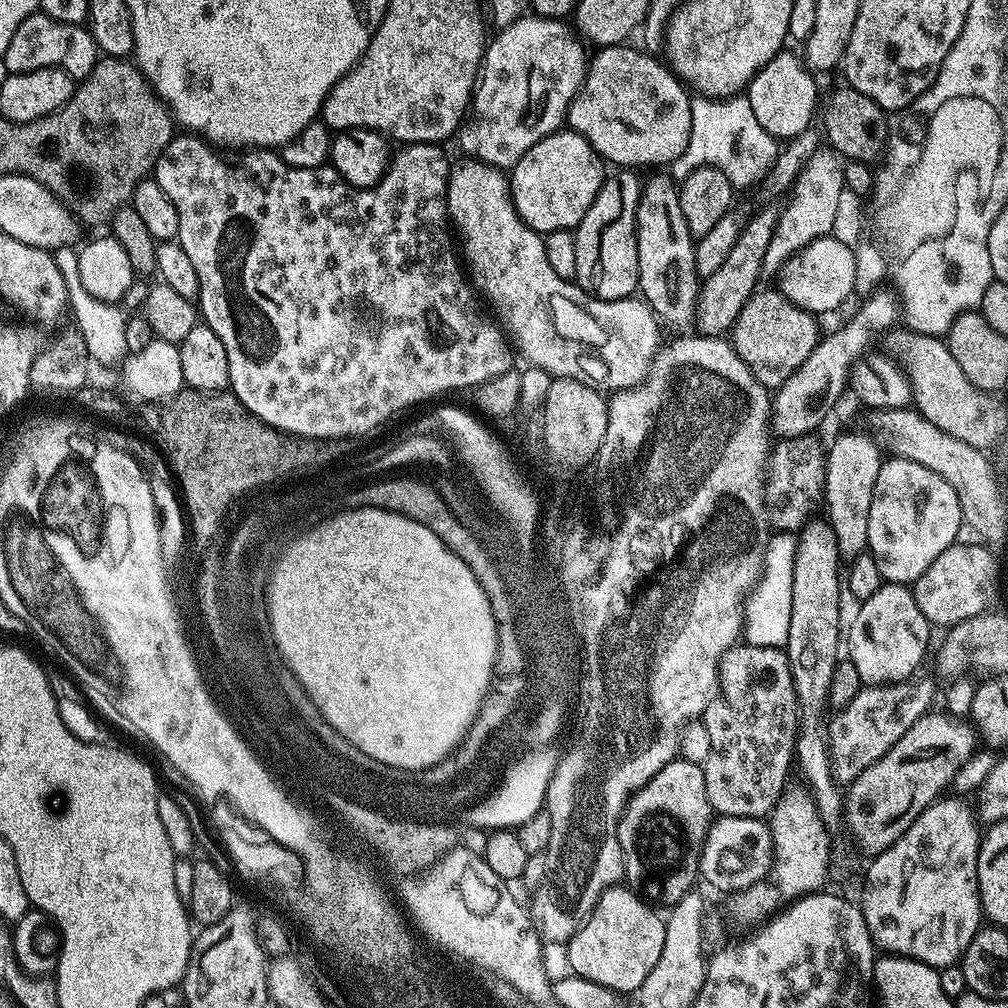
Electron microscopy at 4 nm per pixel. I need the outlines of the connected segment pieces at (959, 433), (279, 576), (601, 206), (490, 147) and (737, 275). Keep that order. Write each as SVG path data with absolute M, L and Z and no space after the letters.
M904 326L884 332L882 339L883 351L900 365L912 387L912 404L916 411L934 422L938 430L946 430L946 434L954 434L954 438L962 438L962 442L970 442L970 446L988 450L999 438L1004 426L1001 401L980 392L970 383L962 374L958 362L954 362L954 354L950 354L947 343L941 337L927 336Z
M344 508L335 514L323 519L319 524L313 525L312 528L303 534L297 535L279 553L278 559L275 561L274 567L270 572L271 579L266 584L266 609L268 620L271 624L272 638L274 641L275 651L281 652L282 660L289 670L300 681L301 687L304 689L306 696L316 704L317 709L325 718L330 727L338 732L344 739L348 739L354 746L363 752L372 752L372 756L380 756L380 760L388 760L388 764L408 764L408 768L416 771L417 768L430 767L438 761L447 758L455 751L457 744L466 735L469 726L474 722L475 716L479 714L480 705L487 695L490 685L493 682L494 669L496 666L496 616L492 613L492 604L490 603L489 593L482 590L481 580L476 578L470 566L466 566L466 562L462 562L462 558L458 558L458 554L451 552L445 545L444 539L438 536L434 530L426 530L426 526L422 526L422 522L414 522L409 517L402 514L394 514L387 512L381 508Z
M616 170L616 172L605 179L603 186L598 190L598 194L594 198L594 202L590 206L590 210L586 210L586 214L582 218L582 222L576 225L574 235L576 237L576 249L578 250L578 270L576 271L575 283L579 284L585 292L597 296L599 300L626 300L629 299L637 291L640 279L638 278L638 242L636 241L636 203L640 197L642 187L641 177L636 177L632 170Z
M525 14L513 24L505 24L499 29L500 33L496 37L487 41L484 49L484 62L482 71L478 77L478 83L474 89L474 95L470 105L470 115L467 117L466 123L462 128L462 137L464 136L465 153L471 154L475 159L494 164L501 170L511 169L516 164L522 154L526 154L526 150L530 150L530 146L534 146L534 142L538 142L542 138L546 138L551 132L557 131L565 123L568 108L572 105L572 100L580 93L580 88L584 85L584 76L588 72L590 63L589 53L584 53L586 44L578 35L575 27L571 23L562 20L547 20L535 14Z
M770 203L752 215L754 216L750 220L743 221L738 238L722 265L701 283L693 314L695 331L701 336L723 337L731 333L738 314L742 314L742 306L746 306L746 302L761 283L759 280L764 272L766 246L770 246L772 231L780 217L780 208L775 203Z

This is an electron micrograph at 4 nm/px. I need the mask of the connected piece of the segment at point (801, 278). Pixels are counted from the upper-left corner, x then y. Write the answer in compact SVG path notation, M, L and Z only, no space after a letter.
M829 234L810 242L791 256L779 270L778 290L794 306L813 314L832 312L855 289L855 252L836 234Z

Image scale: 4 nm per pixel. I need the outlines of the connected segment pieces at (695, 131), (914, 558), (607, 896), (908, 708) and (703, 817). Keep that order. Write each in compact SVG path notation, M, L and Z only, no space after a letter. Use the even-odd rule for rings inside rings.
M737 94L727 98L696 98L692 100L692 125L690 142L686 150L670 166L670 175L679 182L696 168L717 168L730 178L733 189L751 189L759 185L776 161L778 141L762 130L754 110L750 110L747 95ZM752 184L752 185L751 185Z
M888 458L878 470L878 478L874 486L874 498L870 502L870 526L868 527L867 551L878 562L878 570L889 584L911 586L924 573L926 566L942 554L950 545L957 543L961 522L961 511L958 506L958 494L934 470L926 470L926 466L918 466L918 462Z
M631 887L605 890L590 918L566 945L568 964L572 967L569 969L582 979L606 986L617 994L639 993L642 982L646 982L646 974L650 974L658 958L662 958L662 946L666 942L665 917L655 910Z
M918 679L880 687L861 687L854 702L833 715L836 717L828 724L826 747L832 779L837 785L852 784L866 766L874 766L874 762L878 762L878 758L882 758L882 754L886 754L886 750L890 750L890 746L894 746L894 742L898 742L898 738L902 738L902 734L933 707L931 682Z
M683 758L671 760L669 764L662 766L662 770L658 770L658 774L654 774L654 778L646 782L646 786L633 792L624 815L620 817L618 842L622 846L624 855L624 874L627 883L635 886L649 901L657 905L677 904L687 892L693 891L695 884L692 883L698 880L700 852L703 850L707 830L713 821L714 813L706 798L706 778L703 767Z

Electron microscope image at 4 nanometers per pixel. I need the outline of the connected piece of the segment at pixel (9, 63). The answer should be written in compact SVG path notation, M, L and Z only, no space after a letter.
M35 11L31 16L17 24L12 37L2 54L4 72L29 72L39 68L67 68L72 79L85 80L96 65L98 49L91 32L84 24L67 24L50 18L45 12Z

